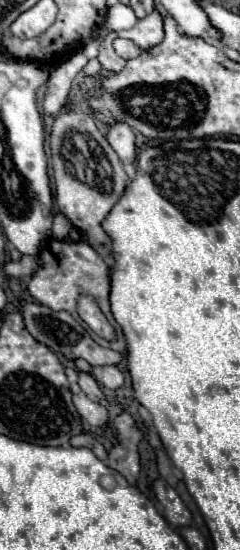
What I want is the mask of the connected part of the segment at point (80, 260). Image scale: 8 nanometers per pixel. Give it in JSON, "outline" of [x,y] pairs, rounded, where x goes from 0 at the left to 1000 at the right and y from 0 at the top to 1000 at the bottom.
{"outline":[[[200,436],[192,447],[167,458],[167,480],[175,487],[133,502],[125,516],[117,516],[117,531],[183,556],[200,556],[208,564],[267,564],[267,567],[300,567],[317,571],[317,545],[342,535],[367,535],[383,542],[408,545],[433,575],[458,582],[458,589],[483,596],[492,618],[483,622],[442,622],[408,611],[392,611],[392,618],[433,629],[433,633],[467,633],[483,640],[525,640],[525,622],[508,611],[508,596],[492,593],[492,585],[467,578],[458,567],[458,549],[450,549],[450,535],[458,535],[458,484],[400,462],[400,455],[358,444],[358,440],[233,440],[233,436]]]}

